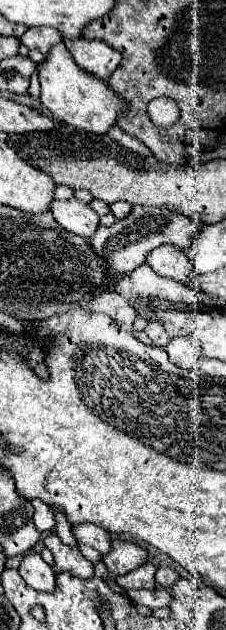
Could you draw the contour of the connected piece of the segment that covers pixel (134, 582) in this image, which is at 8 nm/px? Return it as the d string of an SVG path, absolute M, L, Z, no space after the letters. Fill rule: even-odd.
M145 562L143 566L131 570L131 574L123 574L117 578L117 584L125 590L131 588L147 588L147 590L155 590L155 566L151 562Z

